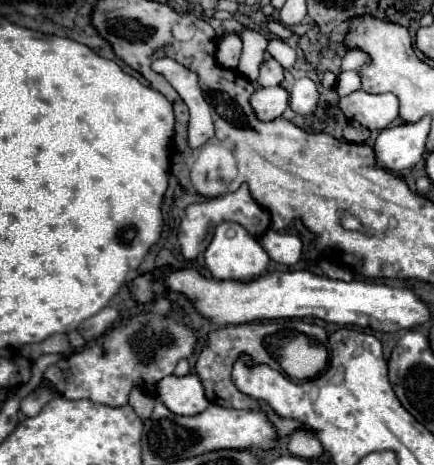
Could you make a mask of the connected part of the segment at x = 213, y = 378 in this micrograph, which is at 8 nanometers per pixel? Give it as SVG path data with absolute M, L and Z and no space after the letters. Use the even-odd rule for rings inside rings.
M300 319L227 325L227 327L221 327L217 331L211 331L207 335L207 343L201 349L197 363L195 363L195 373L199 375L199 379L205 387L205 395L209 399L209 403L215 403L215 405L221 405L221 407L231 407L231 409L259 409L269 417L269 421L275 423L277 437L281 439L281 437L291 435L295 429L299 429L303 425L299 421L293 421L293 419L277 417L275 413L271 413L271 409L267 405L253 405L253 399L249 395L239 393L237 387L233 385L231 377L229 377L233 361L239 357L239 353L245 351L253 357L253 363L267 363L273 369L283 369L291 377L311 379L317 373L321 373L323 367L327 365L327 349L325 349L325 345L328 343L327 335L328 331L323 327L306 323ZM311 340L321 343L321 345L313 343Z

